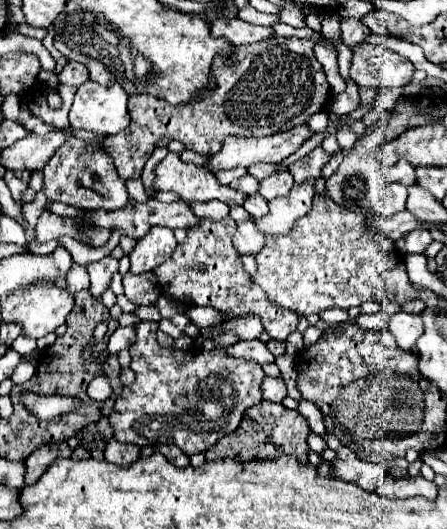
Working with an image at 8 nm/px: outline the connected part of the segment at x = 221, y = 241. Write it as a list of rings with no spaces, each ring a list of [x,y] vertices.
[[[231,216],[225,220],[213,222],[203,218],[199,230],[187,230],[187,240],[177,246],[175,254],[157,268],[159,286],[165,294],[183,304],[197,304],[197,306],[213,306],[221,312],[231,314],[229,318],[243,316],[243,314],[257,314],[263,320],[265,332],[273,338],[283,342],[291,332],[295,332],[299,314],[273,304],[267,294],[249,278],[243,270],[243,262],[239,252],[233,248],[231,238],[237,230],[237,224]]]

